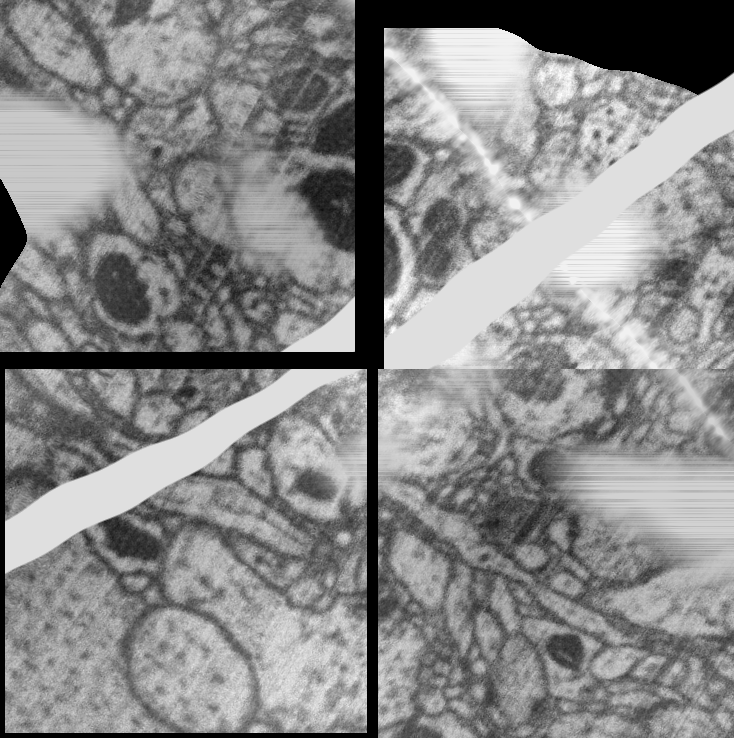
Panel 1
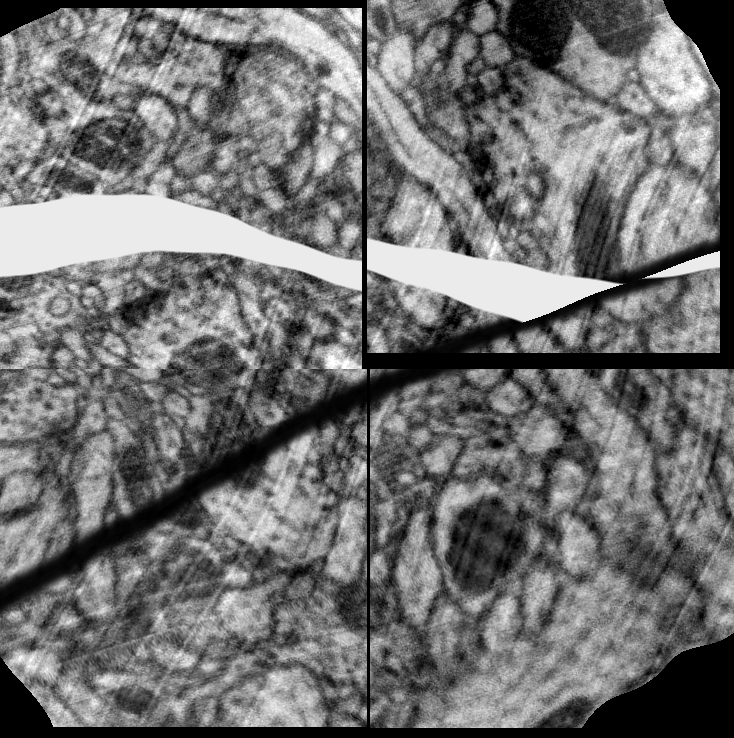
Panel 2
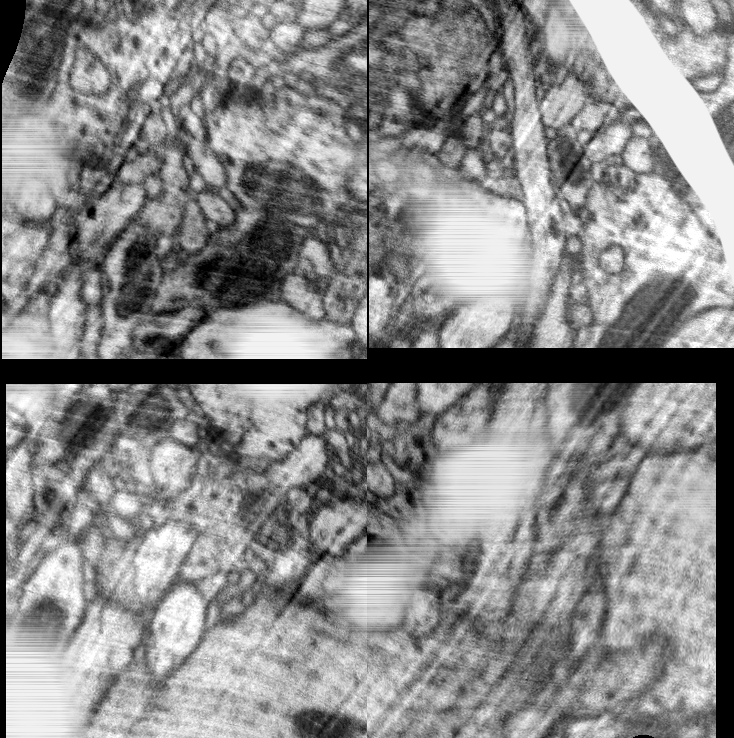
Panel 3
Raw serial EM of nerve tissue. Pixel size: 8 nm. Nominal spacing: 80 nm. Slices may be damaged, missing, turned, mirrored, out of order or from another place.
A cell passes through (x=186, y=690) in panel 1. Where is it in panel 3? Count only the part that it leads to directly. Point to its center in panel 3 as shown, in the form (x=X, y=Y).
(x=690, y=397)

